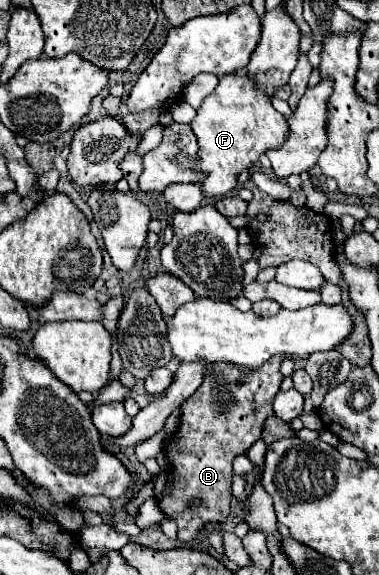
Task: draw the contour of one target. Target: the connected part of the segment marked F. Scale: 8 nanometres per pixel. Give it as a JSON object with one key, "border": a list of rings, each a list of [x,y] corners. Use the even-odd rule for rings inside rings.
{"border":[[[230,73],[220,79],[216,91],[202,101],[190,127],[200,147],[200,165],[196,169],[208,175],[202,181],[204,197],[228,195],[236,187],[240,171],[256,163],[268,149],[280,147],[288,137],[288,121],[274,109],[272,97],[256,89],[256,81],[240,73]]]}

